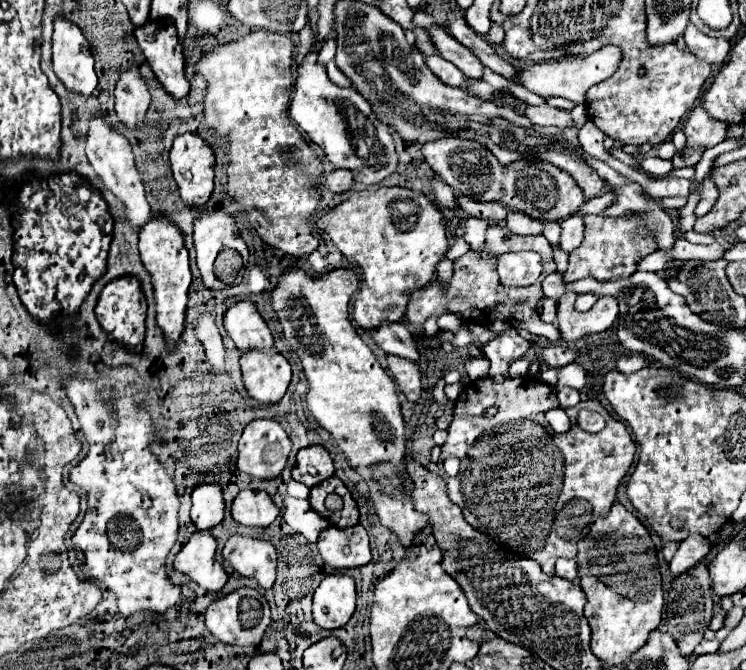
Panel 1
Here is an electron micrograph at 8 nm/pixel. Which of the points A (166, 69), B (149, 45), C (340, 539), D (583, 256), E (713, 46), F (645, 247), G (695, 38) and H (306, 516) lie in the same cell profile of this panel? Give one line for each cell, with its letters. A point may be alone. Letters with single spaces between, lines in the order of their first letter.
A B
C
D F
E G
H

